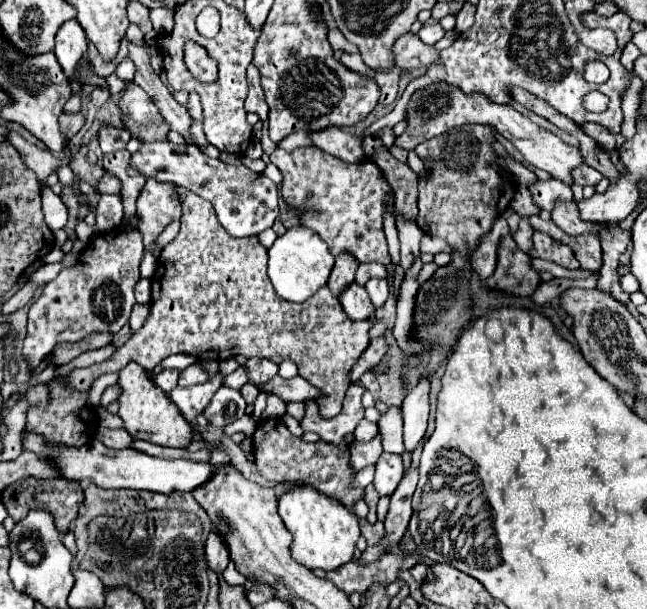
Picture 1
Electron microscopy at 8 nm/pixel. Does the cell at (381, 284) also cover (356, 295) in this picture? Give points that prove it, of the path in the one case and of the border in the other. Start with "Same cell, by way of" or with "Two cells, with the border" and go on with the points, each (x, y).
Two cells, with the border (364, 286), (364, 288), (367, 290), (367, 293), (369, 294), (369, 297), (371, 298), (371, 301), (373, 302), (373, 305), (376, 308)

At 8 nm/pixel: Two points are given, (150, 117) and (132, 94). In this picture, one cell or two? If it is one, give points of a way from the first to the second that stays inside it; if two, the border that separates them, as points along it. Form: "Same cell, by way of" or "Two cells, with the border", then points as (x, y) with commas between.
Same cell, by way of (138, 109)

